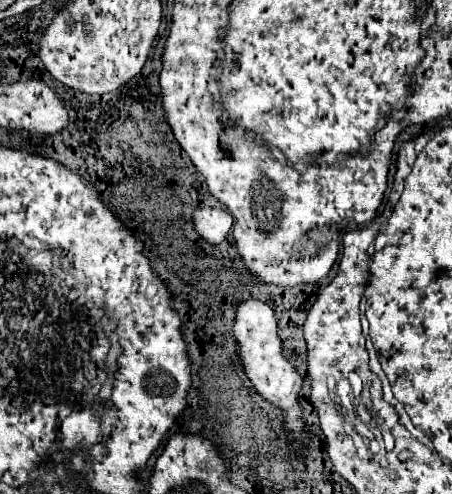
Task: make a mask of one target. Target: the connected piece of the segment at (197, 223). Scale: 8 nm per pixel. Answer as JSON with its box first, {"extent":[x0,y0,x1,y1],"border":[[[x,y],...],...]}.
{"extent":[192,206,232,246],"border":[[[196,206],[192,212],[192,220],[194,230],[212,246],[224,242],[232,228],[232,216],[222,208]]]}

